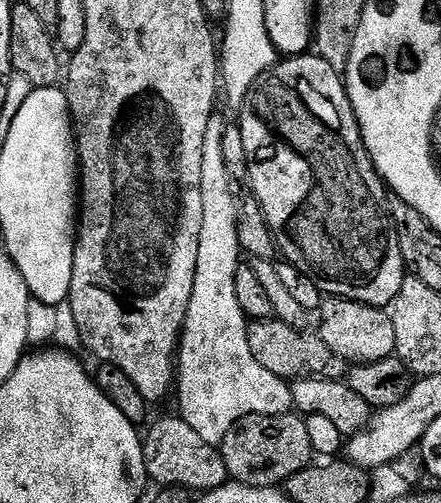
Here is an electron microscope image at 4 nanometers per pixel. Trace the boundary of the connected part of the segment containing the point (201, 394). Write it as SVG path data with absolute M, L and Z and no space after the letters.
M214 114L204 134L203 158L200 162L200 199L204 205L204 218L200 221L200 250L196 254L196 282L192 286L192 302L188 306L186 321L176 349L176 396L180 416L204 442L221 446L228 430L246 416L284 416L294 408L290 384L272 370L264 370L256 358L252 358L252 346L248 346L248 318L240 310L236 299L236 270L240 267L238 246L238 206L235 193L230 193L232 181L224 162L222 138L227 121Z

